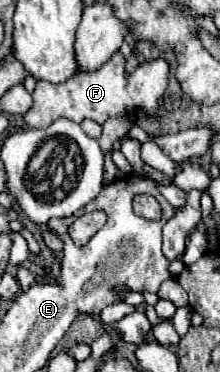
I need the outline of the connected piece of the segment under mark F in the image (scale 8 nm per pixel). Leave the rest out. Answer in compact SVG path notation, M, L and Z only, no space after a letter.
M115 53L97 73L75 73L69 81L53 85L47 81L37 81L33 91L33 107L25 113L25 123L29 127L49 127L55 119L67 117L75 123L83 119L93 119L97 123L105 123L111 117L129 115L135 119L137 111L145 111L151 117L157 117L159 99L167 89L169 79L169 61L153 59L137 65L133 73L125 73L125 57Z

